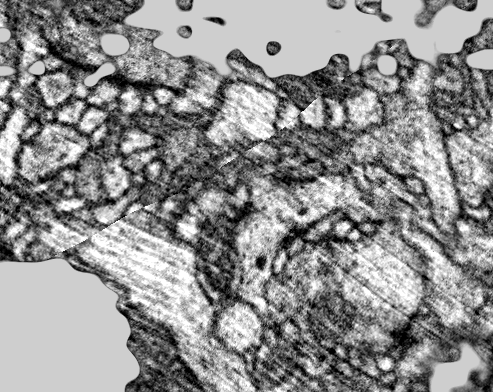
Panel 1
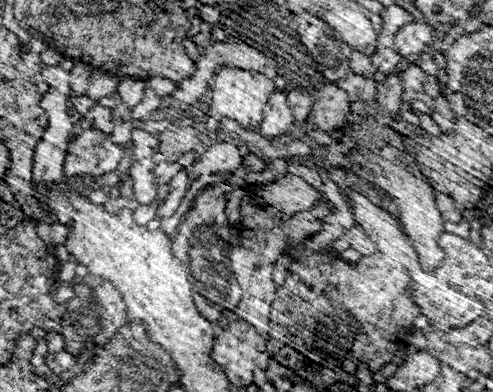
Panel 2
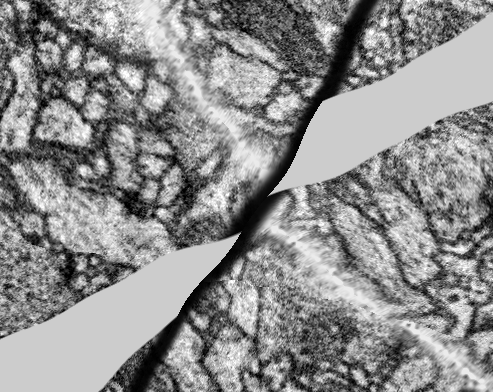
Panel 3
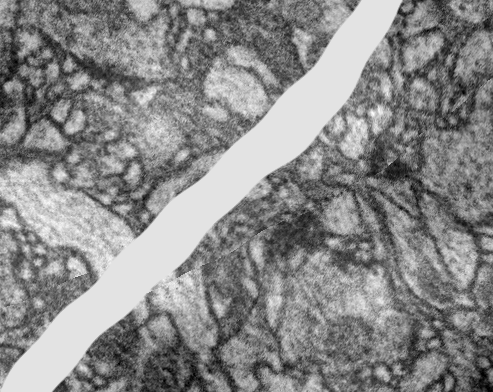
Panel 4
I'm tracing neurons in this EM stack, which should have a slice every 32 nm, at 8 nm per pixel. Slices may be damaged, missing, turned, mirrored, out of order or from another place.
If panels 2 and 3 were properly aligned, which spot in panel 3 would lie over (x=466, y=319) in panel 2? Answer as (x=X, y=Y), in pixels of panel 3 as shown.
(x=424, y=312)

